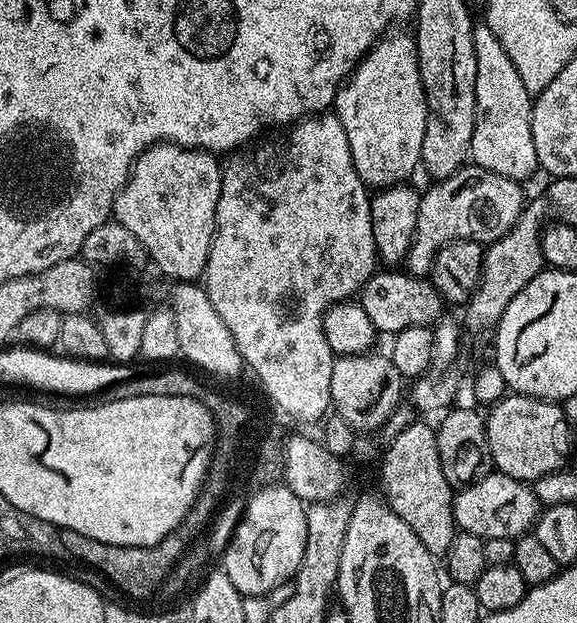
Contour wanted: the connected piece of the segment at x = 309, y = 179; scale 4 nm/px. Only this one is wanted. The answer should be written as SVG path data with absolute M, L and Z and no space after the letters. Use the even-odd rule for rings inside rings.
M324 112L300 118L290 129L280 134L283 134L280 138L257 147L255 154L251 148L240 148L234 151L222 167L223 179L215 213L215 239L211 241L211 251L205 271L205 289L217 316L221 316L221 320L225 322L225 328L229 328L239 349L239 355L242 356L249 370L259 377L258 385L265 391L266 397L274 405L276 402L285 413L292 414L303 422L317 421L318 423L331 406L329 380L333 376L333 364L336 359L336 355L332 354L329 348L329 340L325 340L323 317L331 306L354 299L377 270L375 266L377 255L373 244L373 224L371 223L371 198L369 187L363 183L361 176L357 176L357 168L353 164L353 152L349 152L349 136L345 136L345 128L341 128L341 120L335 117L334 113Z

